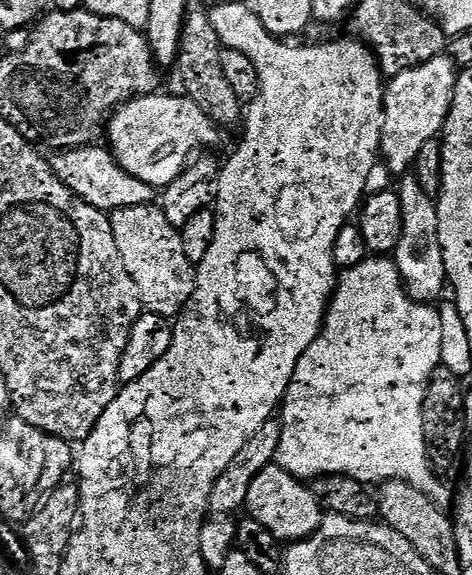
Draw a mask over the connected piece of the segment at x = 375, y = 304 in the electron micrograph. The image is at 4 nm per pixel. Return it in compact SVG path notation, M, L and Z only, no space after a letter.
M371 255L367 260L357 263L357 267L342 270L338 274L335 292L331 295L331 303L327 307L327 315L323 319L323 325L319 329L317 339L309 343L309 347L301 355L297 367L291 376L291 382L287 393L281 402L281 424L279 426L279 442L275 452L274 464L280 465L286 473L292 473L300 479L314 479L317 477L332 477L338 473L344 473L346 477L352 477L364 483L382 483L384 481L404 481L429 499L433 507L437 507L443 513L452 512L453 493L442 485L440 474L432 469L427 452L425 451L425 431L421 419L421 407L425 399L427 384L431 381L433 371L440 368L441 353L441 314L434 304L413 301L406 289L403 288L403 280L399 274L394 260L387 255Z

